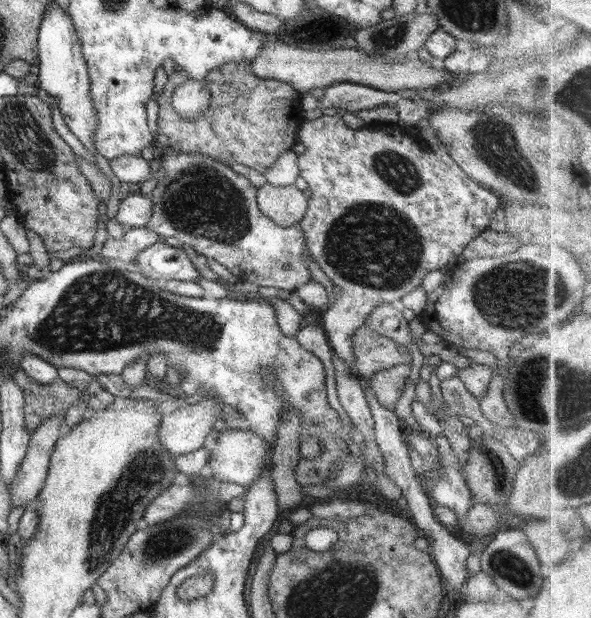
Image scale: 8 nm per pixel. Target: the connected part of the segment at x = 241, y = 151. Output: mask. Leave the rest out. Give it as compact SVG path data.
M233 62L222 65L204 79L210 91L207 113L195 121L189 121L182 119L171 105L173 91L188 79L187 72L176 68L158 98L158 133L167 135L171 151L198 153L228 166L234 161L264 173L283 151L293 148L297 141L295 132L304 120L303 94L291 84L257 77L249 64Z

